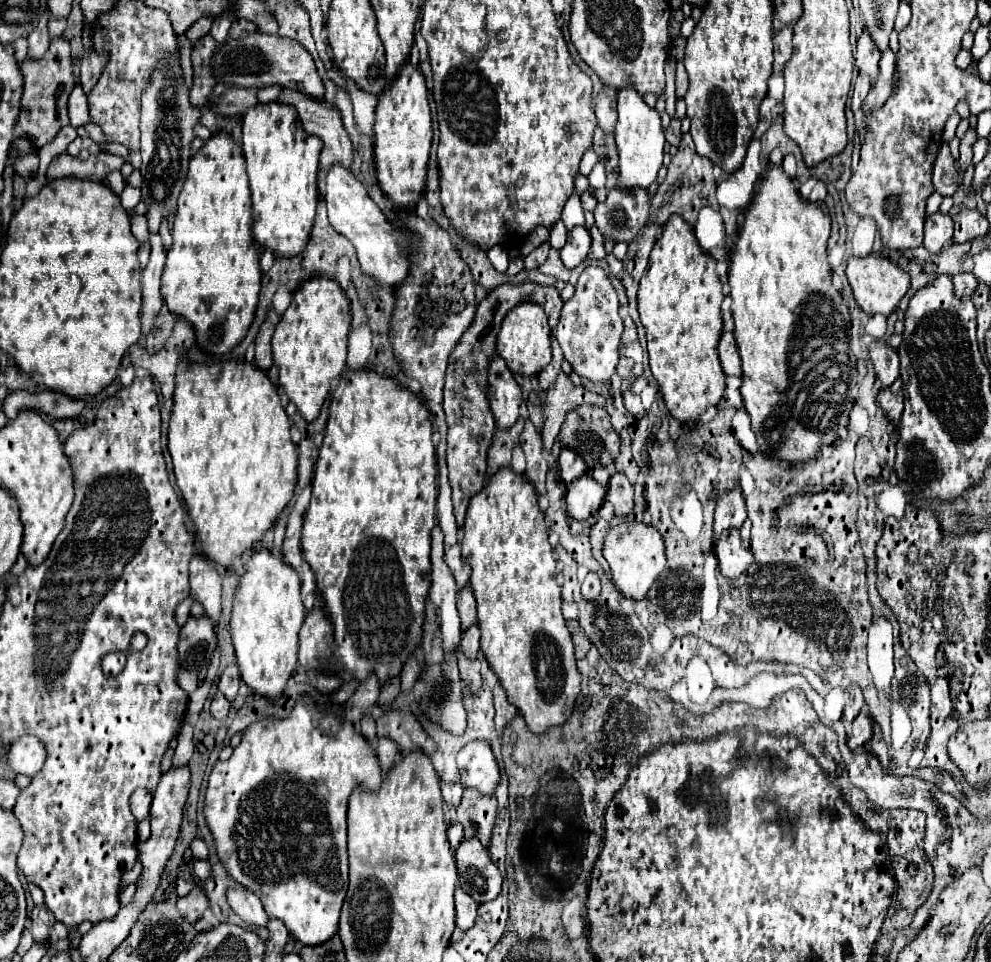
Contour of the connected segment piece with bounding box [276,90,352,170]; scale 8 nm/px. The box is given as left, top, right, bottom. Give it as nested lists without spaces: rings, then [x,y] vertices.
[[[282,90],[280,96],[276,98],[276,102],[286,104],[286,106],[294,106],[298,120],[302,122],[302,128],[308,134],[312,134],[312,136],[316,136],[316,138],[322,140],[320,170],[328,170],[334,162],[342,162],[346,168],[350,168],[350,164],[352,164],[352,142],[350,142],[350,138],[348,138],[348,134],[346,134],[346,130],[342,126],[342,118],[340,118],[338,110],[332,104],[328,104],[328,102],[316,102],[310,96],[302,94],[302,92],[294,92],[294,90]]]

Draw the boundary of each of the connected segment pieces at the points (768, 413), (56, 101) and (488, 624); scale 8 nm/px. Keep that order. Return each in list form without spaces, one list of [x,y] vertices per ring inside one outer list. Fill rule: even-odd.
[[[772,164],[744,216],[728,270],[734,300],[734,336],[742,358],[740,392],[744,408],[752,418],[752,428],[764,454],[790,464],[808,462],[818,456],[822,446],[836,442],[838,428],[848,424],[860,388],[856,356],[850,350],[848,306],[832,284],[832,270],[826,258],[830,216],[824,204],[812,206],[802,200],[796,184],[782,168]]]
[[[54,38],[46,54],[38,60],[26,58],[20,64],[20,72],[24,76],[24,94],[22,94],[22,112],[16,124],[16,136],[28,138],[34,144],[34,148],[42,148],[44,144],[50,144],[64,126],[70,124],[68,96],[76,86],[76,76],[72,68],[68,40]]]
[[[502,468],[498,474],[494,474],[486,486],[482,488],[480,494],[476,494],[470,500],[468,512],[466,512],[466,522],[464,522],[464,540],[462,540],[462,556],[464,560],[472,566],[472,578],[470,578],[470,586],[474,590],[476,602],[478,602],[478,626],[482,630],[482,638],[480,638],[480,650],[484,652],[484,658],[488,660],[490,668],[496,672],[500,686],[504,688],[508,702],[514,704],[518,708],[518,712],[524,716],[528,728],[534,734],[546,734],[552,726],[562,726],[566,722],[566,718],[570,718],[572,710],[574,710],[574,700],[580,694],[580,672],[576,668],[576,660],[574,660],[574,646],[572,646],[572,638],[570,632],[566,628],[566,622],[562,618],[560,612],[560,586],[556,582],[556,558],[552,554],[552,546],[548,542],[548,526],[544,520],[544,514],[538,508],[538,494],[534,490],[534,486],[528,480],[518,478],[518,474],[512,468]]]

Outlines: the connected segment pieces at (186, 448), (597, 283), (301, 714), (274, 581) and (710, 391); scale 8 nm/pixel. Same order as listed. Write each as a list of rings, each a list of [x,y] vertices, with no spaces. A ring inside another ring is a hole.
[[[184,358],[176,376],[168,450],[176,482],[194,524],[198,552],[214,562],[216,568],[232,572],[234,558],[258,544],[290,502],[298,482],[298,452],[290,438],[290,420],[280,404],[276,386],[262,370],[246,362],[186,366],[188,360]]]
[[[588,266],[576,284],[574,296],[564,304],[554,336],[560,342],[564,358],[572,364],[574,372],[590,382],[606,382],[616,372],[618,344],[622,334],[622,318],[618,314],[616,290],[600,266]]]
[[[302,696],[286,720],[272,720],[272,722],[260,720],[260,722],[252,724],[244,732],[240,746],[234,748],[234,754],[224,762],[222,760],[216,762],[216,766],[212,768],[210,780],[208,780],[204,814],[206,814],[206,822],[208,822],[212,836],[214,836],[218,856],[220,856],[222,864],[226,866],[226,870],[232,874],[232,878],[238,884],[250,888],[254,894],[258,894],[258,898],[264,904],[266,914],[282,920],[296,940],[300,940],[302,944],[314,946],[314,944],[322,944],[322,942],[330,940],[338,932],[340,908],[342,908],[342,902],[344,902],[346,890],[348,890],[348,850],[346,850],[348,798],[354,792],[354,788],[358,788],[358,786],[364,786],[366,790],[376,792],[380,788],[380,784],[382,784],[382,770],[380,770],[378,758],[374,754],[374,748],[368,744],[368,740],[362,734],[358,734],[350,722],[340,722],[338,718],[326,714],[320,706],[316,706],[312,698]]]
[[[258,550],[248,556],[248,572],[240,576],[240,588],[234,598],[230,634],[234,650],[238,656],[238,668],[246,686],[268,700],[278,700],[286,688],[288,678],[292,676],[298,662],[298,630],[306,618],[302,596],[300,596],[300,578],[298,574],[284,564],[282,556],[272,554],[270,550]]]
[[[672,216],[652,248],[648,270],[642,276],[638,288],[638,310],[646,328],[652,376],[658,382],[662,400],[670,416],[680,420],[682,424],[696,422],[710,406],[718,406],[718,402],[724,398],[726,374],[722,372],[718,358],[718,340],[722,334],[722,300],[724,294],[720,278],[716,274],[716,262],[698,246],[692,228],[680,216]]]

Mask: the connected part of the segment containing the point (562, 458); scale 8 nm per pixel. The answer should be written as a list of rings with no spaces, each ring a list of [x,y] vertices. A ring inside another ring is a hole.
[[[566,446],[562,448],[562,452],[558,456],[558,464],[560,464],[560,478],[564,484],[570,484],[572,478],[578,478],[586,472],[586,464],[582,462],[582,458]]]

